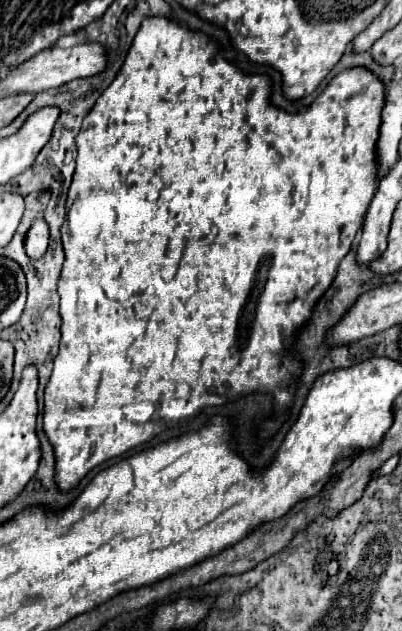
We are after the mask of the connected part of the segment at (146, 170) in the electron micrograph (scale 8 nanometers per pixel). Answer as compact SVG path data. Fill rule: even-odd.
M147 16L141 22L115 80L97 98L95 108L91 108L91 112L83 118L81 132L75 138L77 166L67 194L67 220L61 230L65 248L65 264L59 282L63 336L53 374L45 386L43 410L43 428L55 448L55 480L61 490L73 488L91 468L151 440L157 432L175 424L175 420L191 418L205 406L231 402L239 394L247 394L251 390L273 392L279 406L277 418L261 426L259 438L273 436L285 420L293 400L293 392L285 390L293 384L293 378L299 376L301 370L299 358L289 352L289 344L285 342L311 318L315 300L323 296L335 278L337 266L349 252L355 234L363 224L367 204L375 194L379 174L377 140L381 110L385 104L385 84L377 74L363 66L345 68L327 84L307 110L289 116L283 108L271 106L271 90L273 80L267 74L245 74L233 62L225 60L217 38L191 30L189 26L165 16Z

